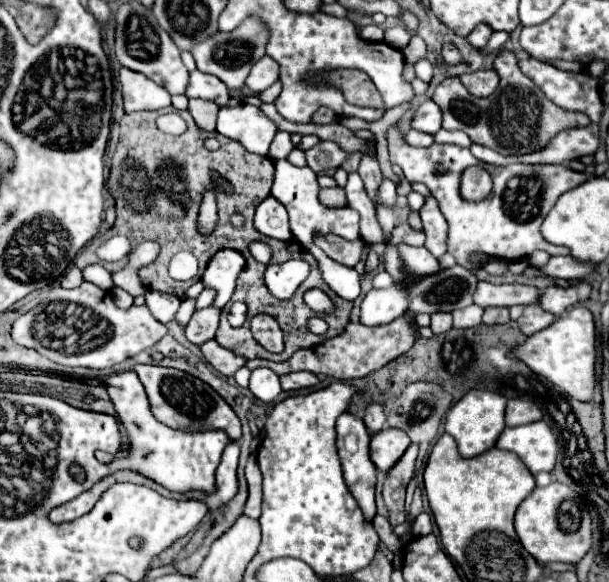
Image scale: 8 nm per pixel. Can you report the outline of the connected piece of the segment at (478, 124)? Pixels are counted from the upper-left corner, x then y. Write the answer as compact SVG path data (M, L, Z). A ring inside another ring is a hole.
M502 51L494 59L494 69L500 75L500 85L486 99L472 97L458 77L448 77L436 87L432 99L442 107L444 129L464 131L472 143L486 145L500 155L524 155L548 147L548 143L564 129L586 127L590 123L588 115L564 111L546 99L546 95L542 95L542 91L518 69L512 51Z

